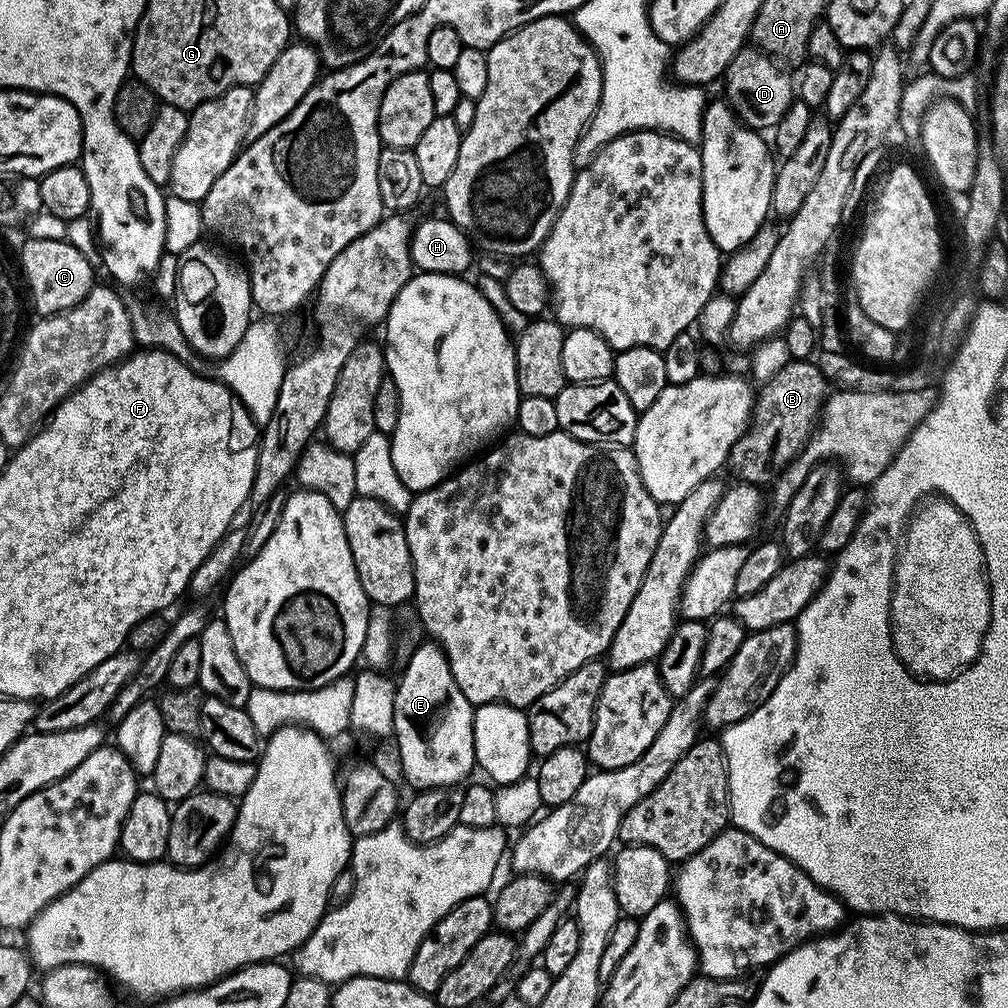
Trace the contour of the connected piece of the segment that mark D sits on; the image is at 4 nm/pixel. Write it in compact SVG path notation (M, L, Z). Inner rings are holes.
M755 46L744 47L736 55L734 62L730 62L727 72L722 77L725 92L723 95L727 103L732 105L732 111L749 128L775 129L776 124L782 122L782 114L790 110L790 106L794 103L794 80L793 77L791 80L783 70L785 71L777 61Z

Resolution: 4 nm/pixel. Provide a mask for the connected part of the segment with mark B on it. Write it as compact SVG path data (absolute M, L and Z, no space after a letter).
M791 359L786 366L782 366L782 370L778 370L778 374L774 374L774 378L763 381L754 396L752 418L748 421L748 428L736 439L728 455L727 467L732 468L735 479L745 484L771 485L782 469L795 460L796 455L804 449L804 444L817 427L820 410L824 407L829 392L828 381L811 359Z

